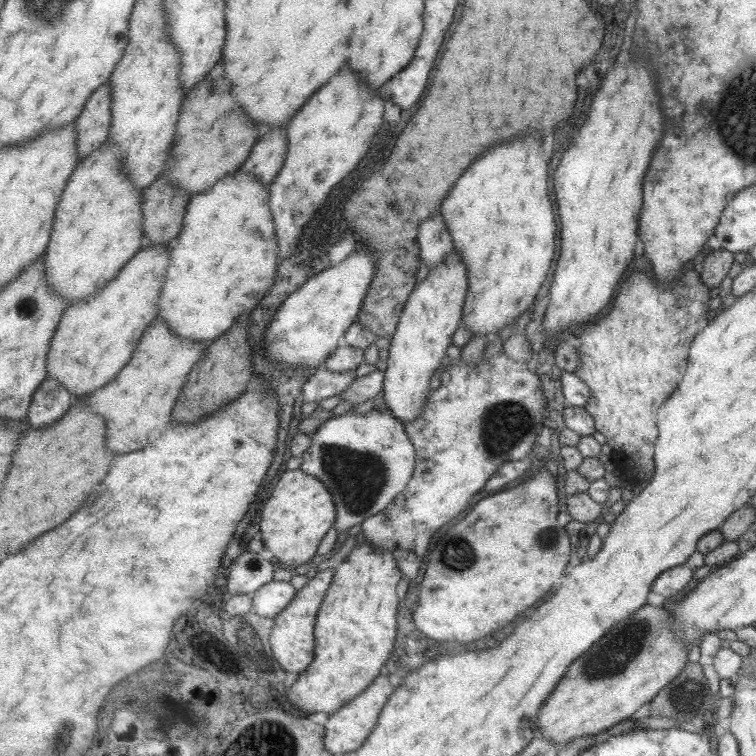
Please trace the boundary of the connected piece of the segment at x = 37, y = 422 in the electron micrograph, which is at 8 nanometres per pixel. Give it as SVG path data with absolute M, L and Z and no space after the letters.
M48 378L33 397L28 414L31 426L43 428L55 424L63 418L74 401L75 396L71 391L63 388L63 384L57 380Z

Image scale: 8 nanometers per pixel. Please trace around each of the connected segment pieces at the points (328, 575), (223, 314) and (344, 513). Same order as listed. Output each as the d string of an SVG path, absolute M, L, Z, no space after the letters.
M332 568L312 573L307 586L299 590L293 602L276 616L276 623L272 630L272 649L280 665L290 674L300 675L316 659L316 624L335 575L336 569Z
M273 128L265 138L261 138L257 148L253 148L253 156L245 164L245 172L237 171L235 175L227 175L219 184L215 184L215 188L211 187L207 192L191 196L184 218L184 230L173 244L171 264L162 290L160 310L157 313L157 318L165 320L171 332L186 338L185 340L215 342L228 334L229 329L241 316L249 315L274 287L278 277L277 262L281 250L270 207L270 184L285 166L287 150L287 128Z
M372 409L365 415L352 411L330 418L312 434L312 446L302 455L301 470L328 485L336 501L334 528L349 530L383 513L407 487L416 471L416 446L401 422L389 409Z

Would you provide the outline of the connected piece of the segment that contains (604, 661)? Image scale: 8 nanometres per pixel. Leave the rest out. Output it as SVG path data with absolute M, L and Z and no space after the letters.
M649 606L638 608L629 618L613 625L583 655L568 664L563 676L541 703L536 714L536 736L544 736L559 750L573 738L597 734L625 718L629 718L637 708L649 702L687 663L687 644L682 642L672 630L672 618L665 607Z

